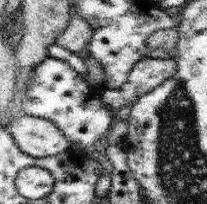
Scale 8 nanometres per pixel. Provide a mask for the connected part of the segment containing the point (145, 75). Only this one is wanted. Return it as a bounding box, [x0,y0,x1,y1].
[99,58,177,113]

